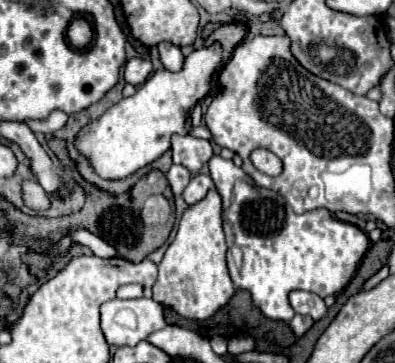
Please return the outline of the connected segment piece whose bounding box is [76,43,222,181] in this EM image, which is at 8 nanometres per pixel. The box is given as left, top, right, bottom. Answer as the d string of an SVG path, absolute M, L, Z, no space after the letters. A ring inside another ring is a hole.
M218 43L212 47L200 47L186 57L182 71L172 73L162 69L152 73L152 77L148 77L132 97L124 97L98 119L82 127L76 137L76 149L102 179L110 181L126 179L160 159L170 149L172 135L188 135L188 111L212 91L216 71L222 67L220 55L222 49Z

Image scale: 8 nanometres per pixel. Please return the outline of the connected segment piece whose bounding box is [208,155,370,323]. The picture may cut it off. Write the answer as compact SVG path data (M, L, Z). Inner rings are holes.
M214 155L208 165L210 165L210 177L216 183L216 191L222 197L224 233L230 249L230 259L228 259L230 277L238 289L244 289L252 295L252 301L262 311L262 315L274 321L288 323L294 317L294 309L288 301L290 291L302 289L316 293L320 297L328 297L346 288L370 247L370 239L365 231L360 231L356 225L334 219L330 211L324 209L296 215L292 207L288 207L282 195L264 187L256 187L252 181L246 181L246 173L240 167L236 167L232 161L222 159L220 155Z

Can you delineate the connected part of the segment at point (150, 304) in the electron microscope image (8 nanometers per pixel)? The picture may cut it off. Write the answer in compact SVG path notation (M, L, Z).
M112 299L102 305L102 331L108 345L134 347L150 333L166 327L162 305L154 299Z

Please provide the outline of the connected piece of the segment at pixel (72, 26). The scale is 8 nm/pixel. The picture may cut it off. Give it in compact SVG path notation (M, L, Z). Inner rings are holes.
M77 16L68 25L66 35L68 35L68 41L70 41L72 47L76 47L76 49L87 49L93 40L94 29L87 18Z

